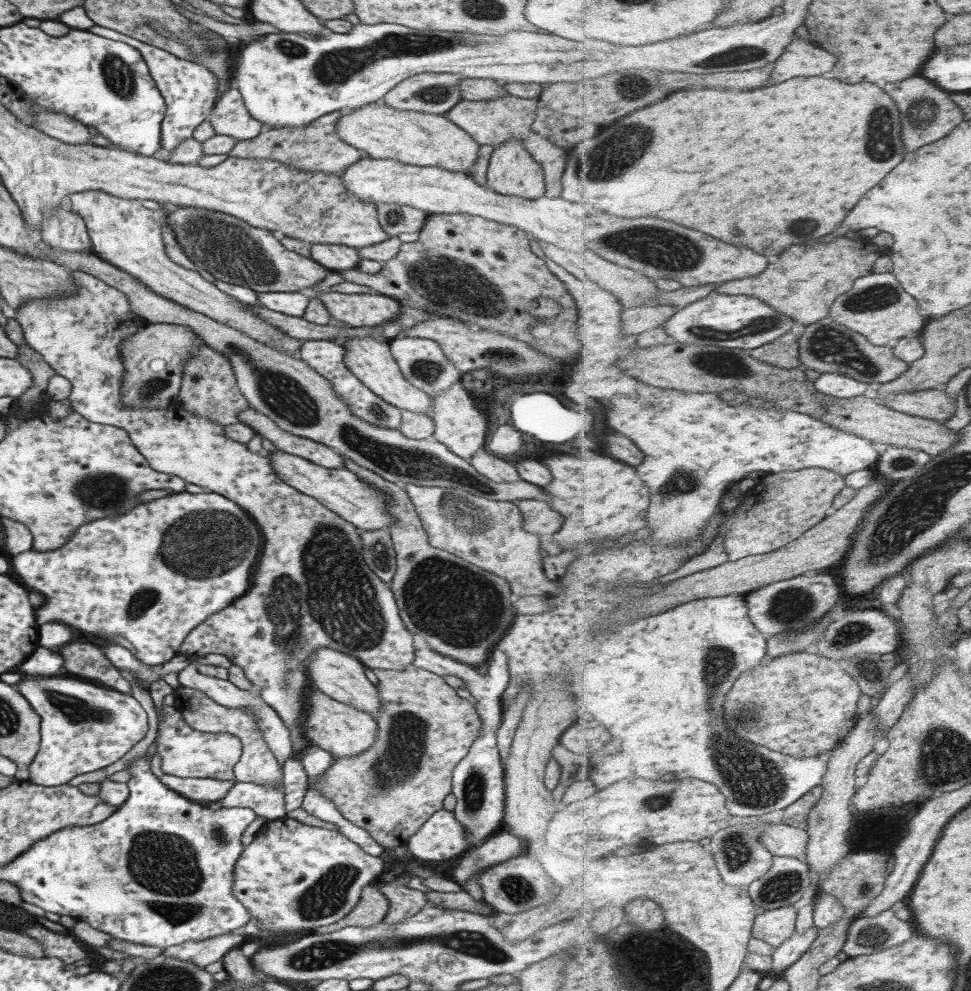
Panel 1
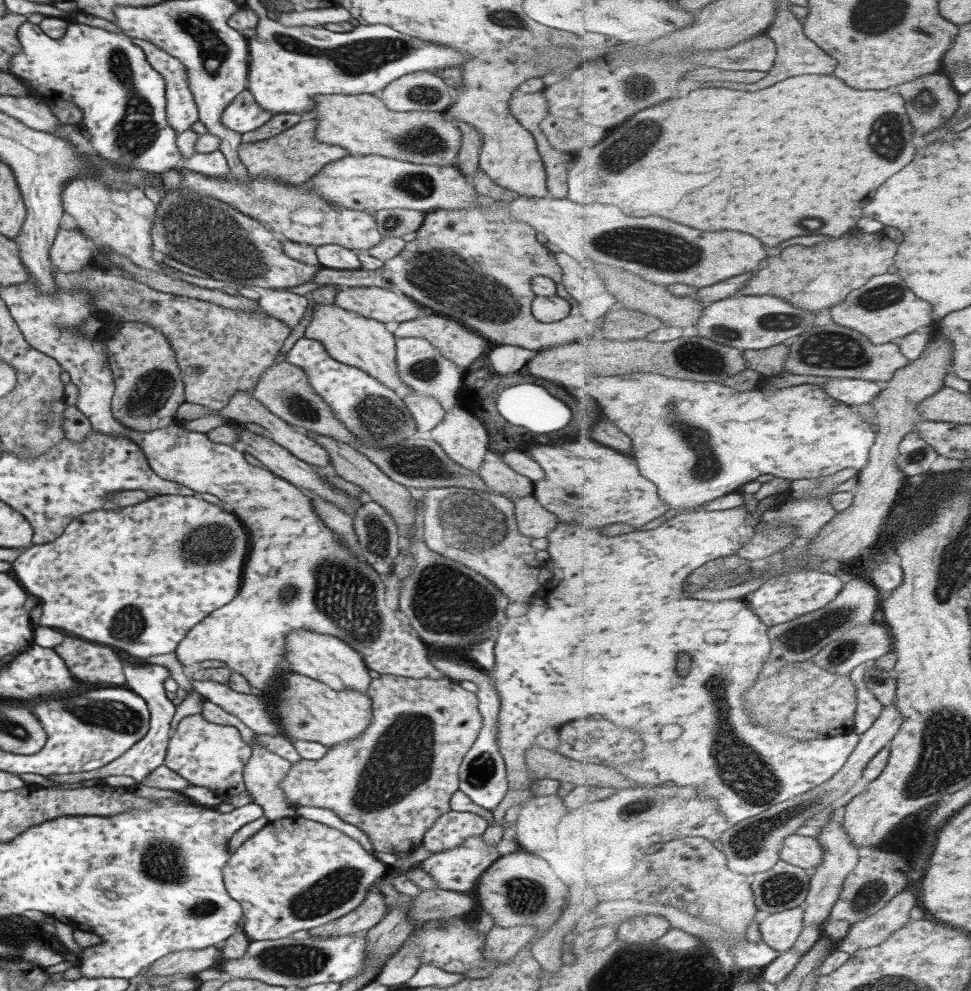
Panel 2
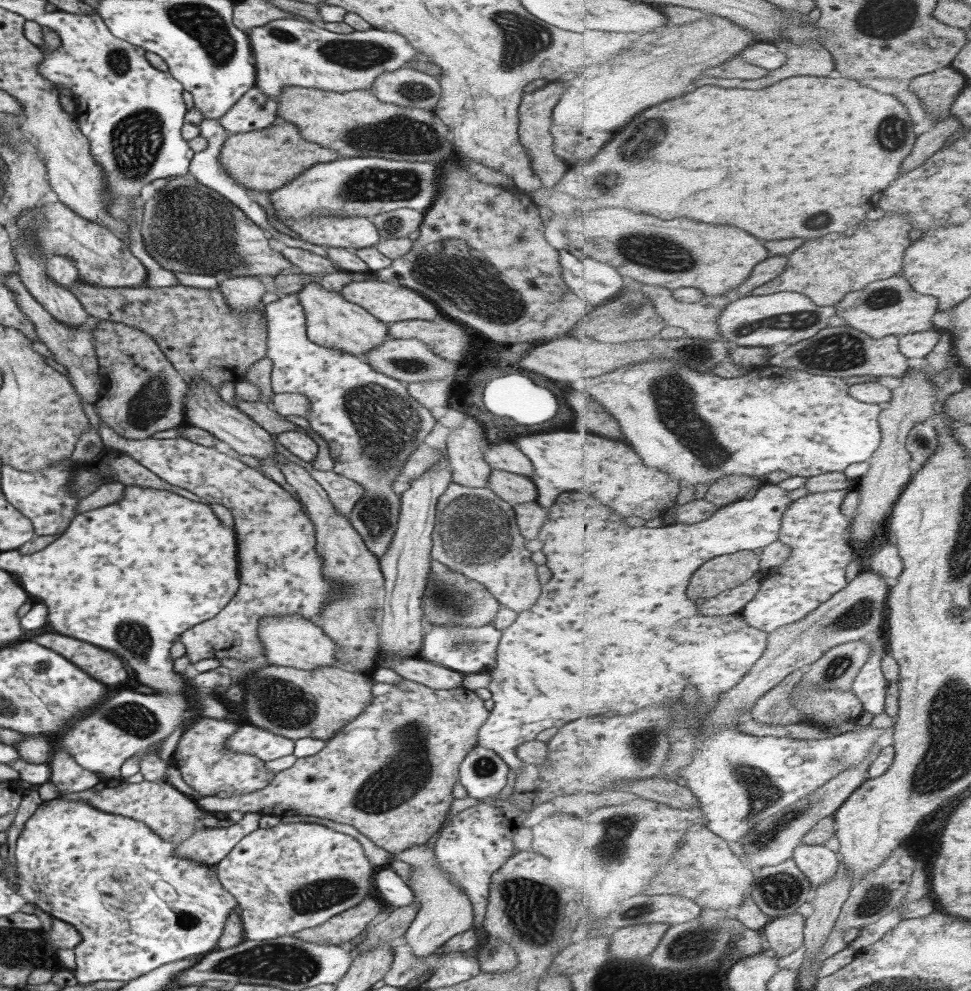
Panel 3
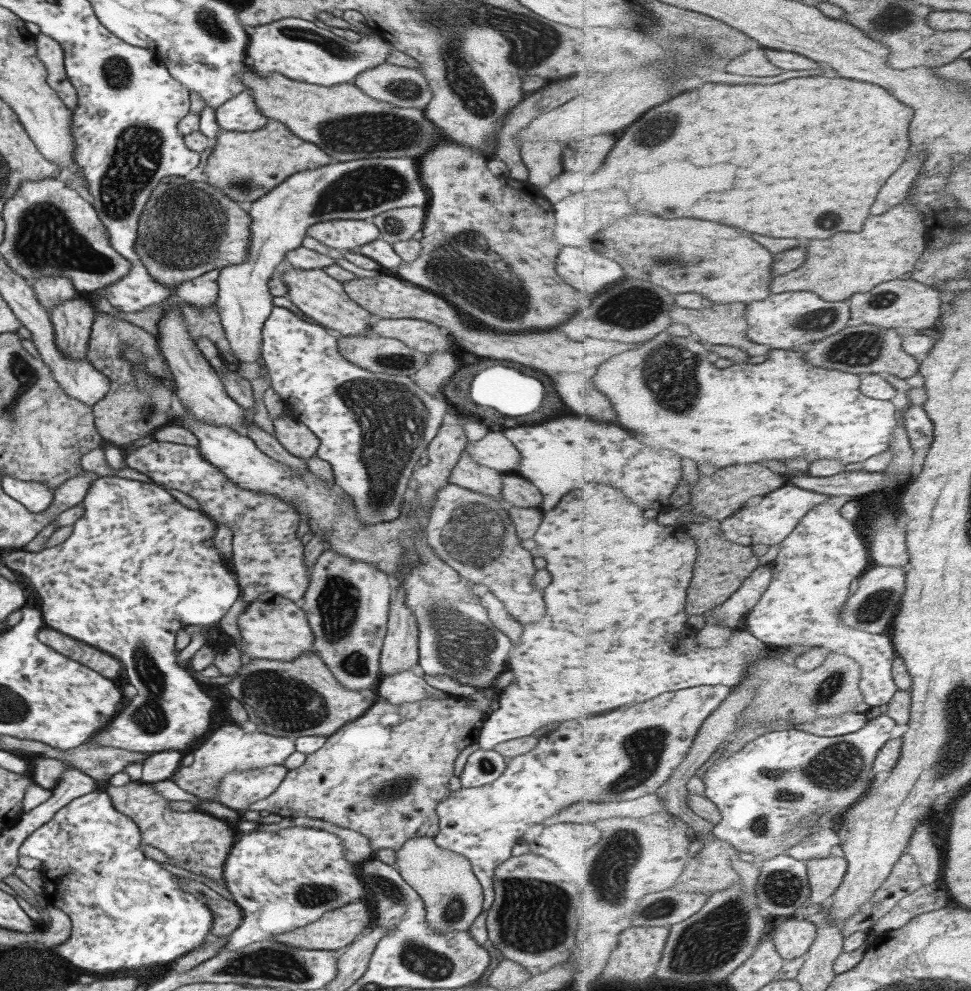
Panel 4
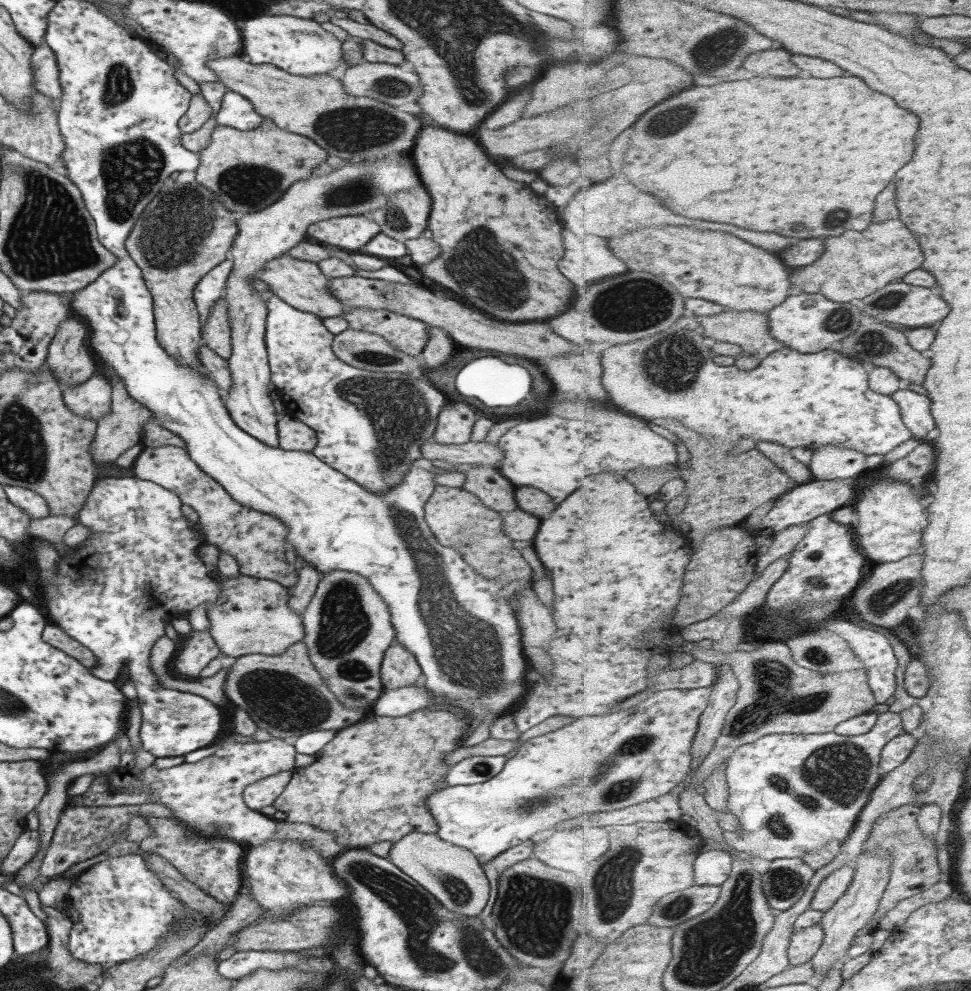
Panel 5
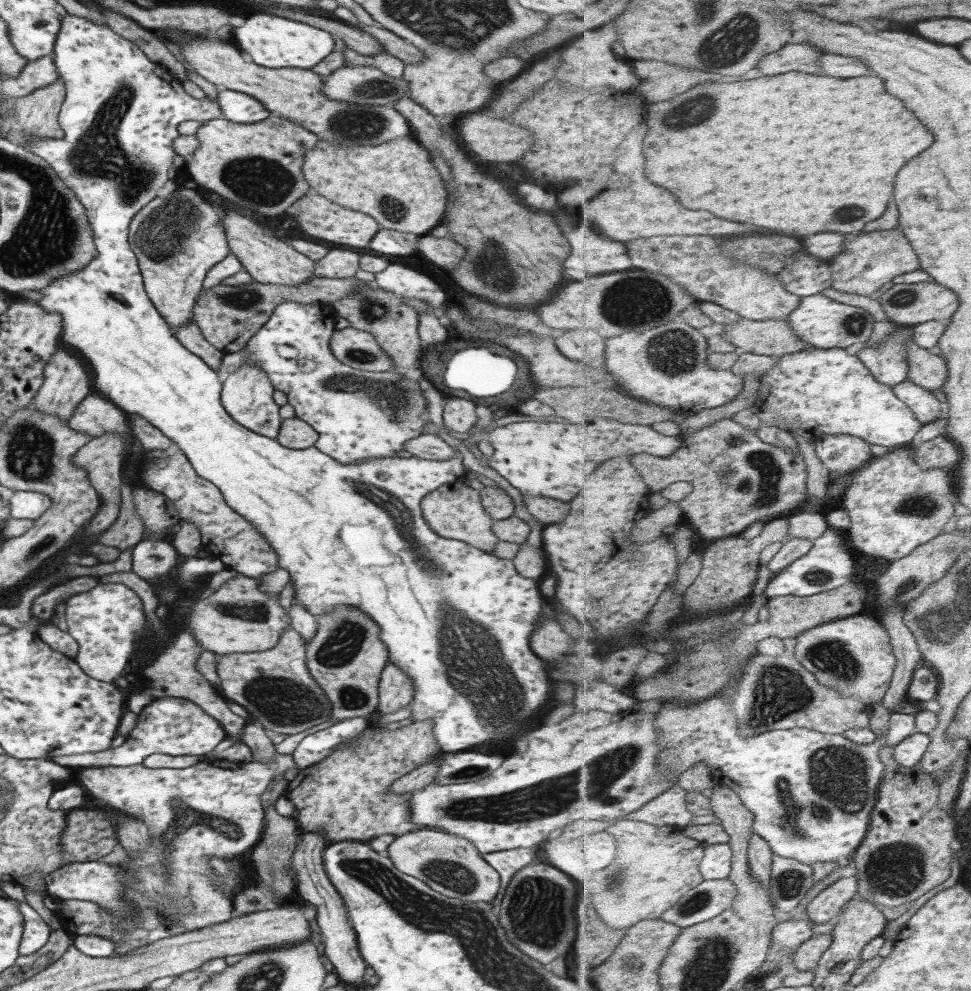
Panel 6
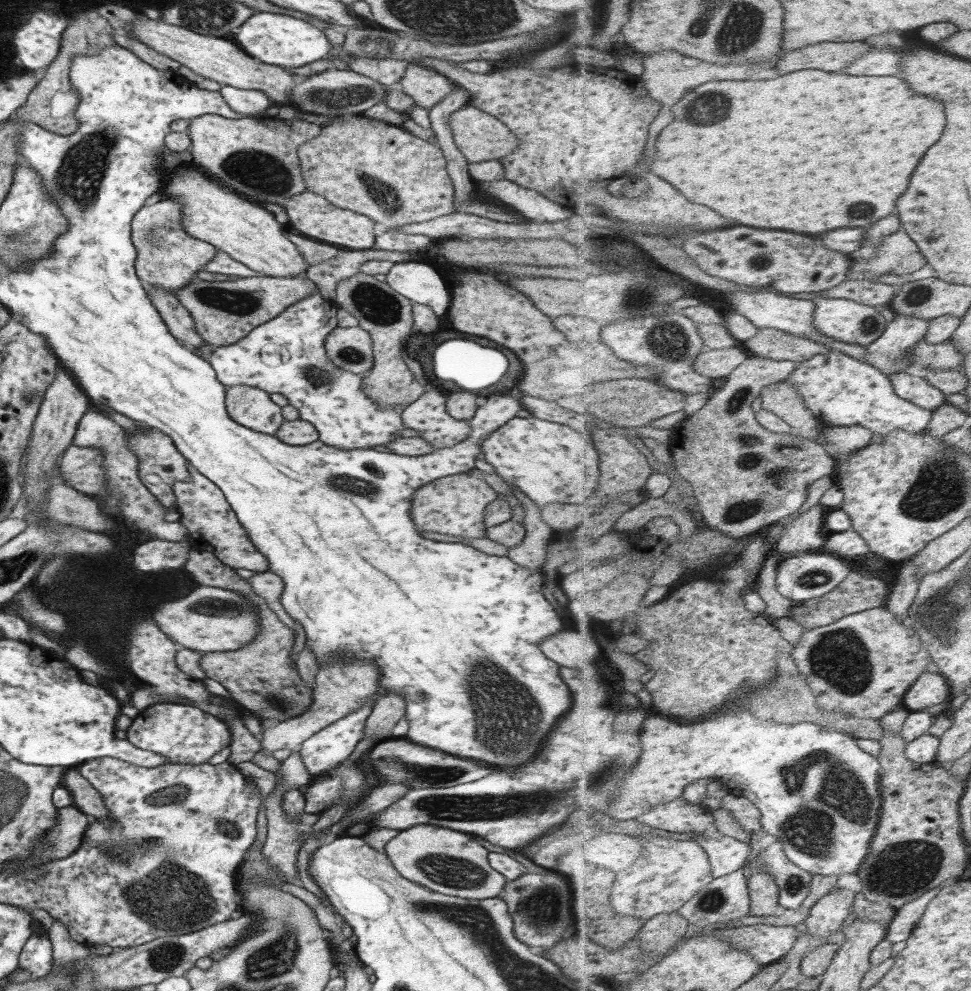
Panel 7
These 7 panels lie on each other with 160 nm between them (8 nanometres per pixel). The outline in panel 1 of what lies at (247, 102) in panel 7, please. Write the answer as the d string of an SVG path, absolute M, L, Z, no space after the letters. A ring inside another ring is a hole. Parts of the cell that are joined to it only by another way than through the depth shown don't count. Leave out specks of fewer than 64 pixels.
M231 86L217 100L207 116L215 134L241 141L253 138L264 130L259 121L251 118L235 87Z

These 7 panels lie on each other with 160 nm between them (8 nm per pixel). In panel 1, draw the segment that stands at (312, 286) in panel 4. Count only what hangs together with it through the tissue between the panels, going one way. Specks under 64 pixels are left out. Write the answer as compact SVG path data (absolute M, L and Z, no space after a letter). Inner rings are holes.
M349 337L336 342L339 342L343 347L342 361L344 365L363 386L371 390L371 393L376 394L399 410L405 409L419 414L431 413L431 398L428 394L414 388L407 380L403 379L402 372L398 369L397 363L391 356L387 340L375 337Z

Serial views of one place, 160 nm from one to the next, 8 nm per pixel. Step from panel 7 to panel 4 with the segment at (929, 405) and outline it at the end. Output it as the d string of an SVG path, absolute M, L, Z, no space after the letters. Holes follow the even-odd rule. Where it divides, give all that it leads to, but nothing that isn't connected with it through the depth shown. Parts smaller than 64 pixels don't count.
M910 404L903 410L904 426L910 436L910 444L915 450L932 445L936 434L934 422L924 409L924 405Z

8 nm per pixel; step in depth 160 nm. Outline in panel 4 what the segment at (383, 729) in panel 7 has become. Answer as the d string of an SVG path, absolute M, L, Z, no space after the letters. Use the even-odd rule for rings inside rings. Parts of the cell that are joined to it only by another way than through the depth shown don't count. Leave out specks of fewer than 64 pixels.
M399 584L395 590L395 597L389 603L386 633L378 658L378 672L381 675L389 676L410 670L411 666L418 662L417 633L414 616L404 605L404 592Z

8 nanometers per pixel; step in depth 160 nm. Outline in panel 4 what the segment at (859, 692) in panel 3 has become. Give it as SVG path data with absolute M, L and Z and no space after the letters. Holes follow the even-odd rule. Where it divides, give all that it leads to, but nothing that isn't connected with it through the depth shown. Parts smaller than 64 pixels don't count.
M832 496L827 502L804 515L797 528L781 544L781 552L773 562L774 579L763 593L755 608L746 615L746 629L770 646L818 646L839 654L854 658L862 668L860 687L864 694L864 702L873 706L889 704L898 691L894 681L894 660L897 657L894 642L887 633L873 634L843 624L842 608L851 592L851 582L860 578L871 566L871 550L867 546L867 538L863 538L863 530L855 526L855 521L842 515L842 508L853 498L849 496Z

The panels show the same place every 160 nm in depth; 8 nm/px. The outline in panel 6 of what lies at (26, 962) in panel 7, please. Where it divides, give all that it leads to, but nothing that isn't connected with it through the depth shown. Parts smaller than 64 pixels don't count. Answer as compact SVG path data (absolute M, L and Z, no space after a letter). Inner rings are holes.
M3 896L3 899L11 901L12 905L17 906L19 909L19 914L24 916L24 927L20 938L18 953L21 956L27 956L27 954L37 952L37 950L46 943L51 931L50 928L29 904L12 901L12 899L7 896Z

